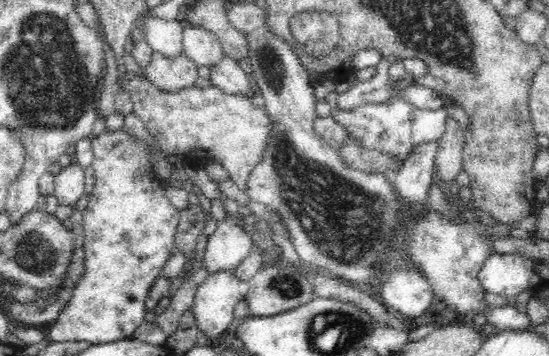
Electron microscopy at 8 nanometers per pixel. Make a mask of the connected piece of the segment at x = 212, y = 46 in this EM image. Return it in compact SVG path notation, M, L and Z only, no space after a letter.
M185 21L182 23L182 45L186 56L197 65L212 67L225 56L222 50L222 43L214 33L206 31L197 25L189 25Z

